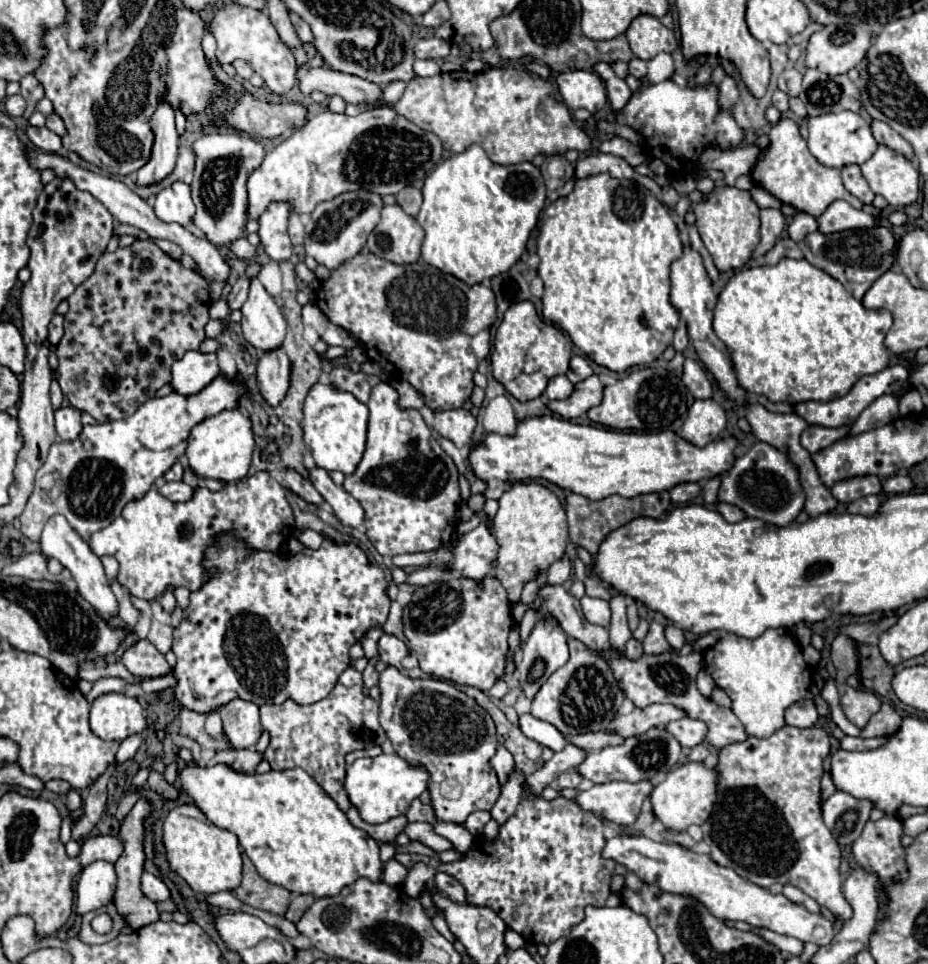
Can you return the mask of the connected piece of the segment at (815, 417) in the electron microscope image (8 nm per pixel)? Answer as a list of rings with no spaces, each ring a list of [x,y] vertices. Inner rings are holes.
[[[890,365],[880,373],[862,377],[844,397],[840,399],[832,399],[828,403],[818,403],[818,401],[806,401],[806,403],[798,403],[796,405],[796,413],[800,417],[804,417],[810,425],[822,425],[822,427],[842,427],[842,425],[852,425],[856,421],[856,417],[870,405],[874,403],[878,397],[882,395],[894,395],[894,397],[902,397],[902,385],[908,379],[908,369],[904,365]]]

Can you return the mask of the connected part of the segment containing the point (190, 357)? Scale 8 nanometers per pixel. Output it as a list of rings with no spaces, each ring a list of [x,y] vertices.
[[[188,351],[180,361],[172,365],[170,387],[176,393],[192,391],[194,395],[200,389],[204,389],[218,373],[220,373],[220,367],[214,353],[204,355],[198,351]]]

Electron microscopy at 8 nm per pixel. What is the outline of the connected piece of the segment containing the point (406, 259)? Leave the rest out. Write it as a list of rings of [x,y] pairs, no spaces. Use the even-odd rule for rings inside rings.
[[[386,205],[376,229],[368,235],[368,249],[390,263],[404,265],[420,259],[424,229],[400,205]]]

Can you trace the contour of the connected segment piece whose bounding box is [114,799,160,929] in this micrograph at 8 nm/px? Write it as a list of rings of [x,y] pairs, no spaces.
[[[138,799],[136,805],[132,807],[132,811],[128,813],[128,817],[124,819],[122,827],[120,827],[120,837],[124,841],[124,853],[122,857],[116,861],[116,875],[118,875],[118,885],[116,885],[116,897],[114,903],[120,909],[120,913],[124,913],[128,917],[128,925],[132,929],[140,929],[144,925],[156,923],[160,919],[160,913],[156,909],[156,903],[152,899],[148,899],[142,889],[140,889],[140,877],[144,871],[144,817],[150,813],[150,805],[146,803],[146,799]]]

